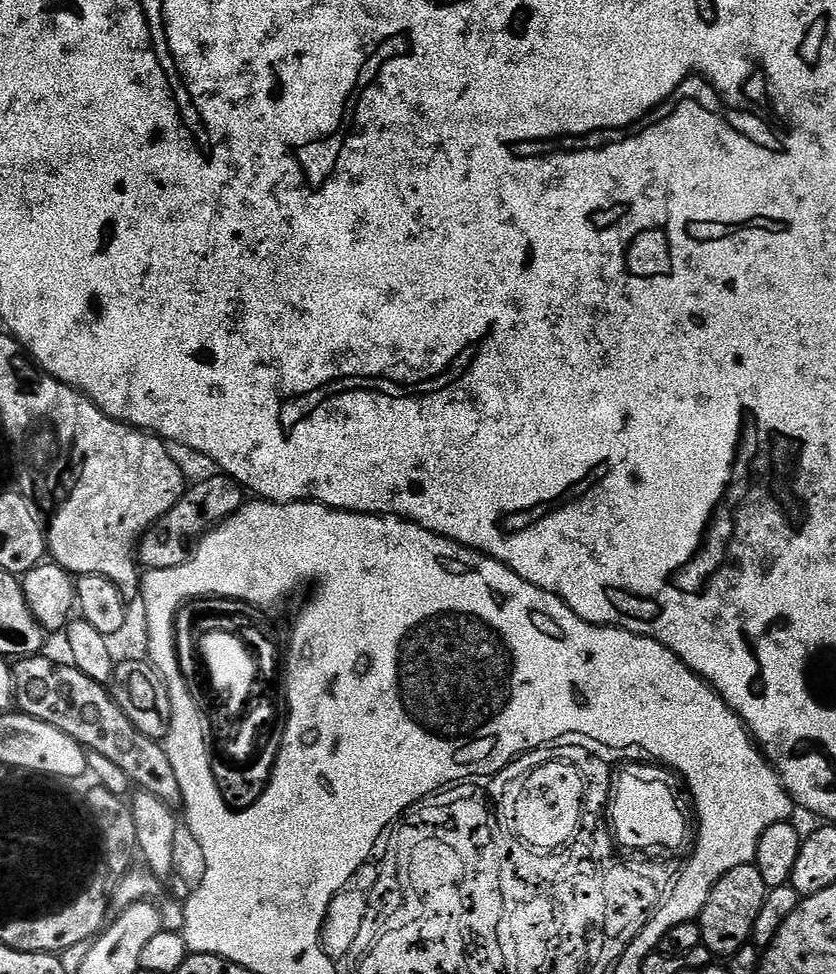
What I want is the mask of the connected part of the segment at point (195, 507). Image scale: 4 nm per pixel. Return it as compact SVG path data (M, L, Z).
M219 474L209 481L192 484L183 498L160 519L160 523L141 536L138 545L139 563L148 570L174 570L174 566L182 566L192 558L200 539L227 516L243 508L245 503L245 489L230 476Z

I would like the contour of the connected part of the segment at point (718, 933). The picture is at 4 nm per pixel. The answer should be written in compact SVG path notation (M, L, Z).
M755 863L737 866L735 870L730 870L730 874L722 874L714 890L710 890L710 898L706 898L706 906L702 906L698 921L702 930L702 945L711 950L713 957L733 956L735 952L742 950L742 946L749 944L754 922L762 910L762 902L766 902L768 890Z

